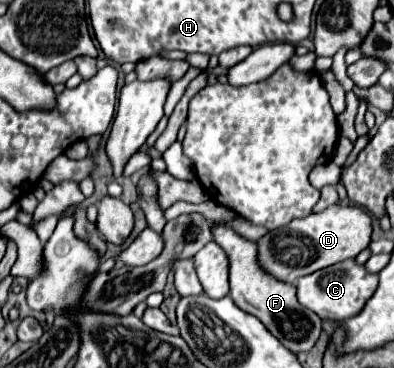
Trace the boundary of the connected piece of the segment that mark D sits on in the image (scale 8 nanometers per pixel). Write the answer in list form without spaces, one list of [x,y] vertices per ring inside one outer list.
[[[330,205],[320,213],[312,213],[304,219],[294,219],[288,225],[268,231],[256,241],[260,267],[278,281],[294,283],[298,277],[312,271],[330,267],[342,259],[356,257],[368,247],[372,233],[370,215],[362,207],[354,205]]]

